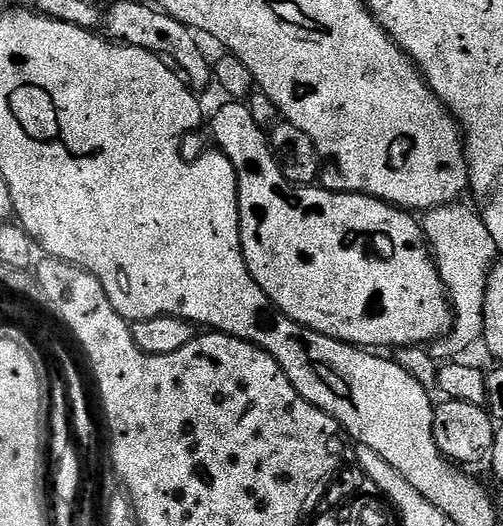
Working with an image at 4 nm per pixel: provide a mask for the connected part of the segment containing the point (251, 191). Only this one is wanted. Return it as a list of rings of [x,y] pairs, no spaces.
[[[225,103],[214,114],[209,132],[237,171],[243,258],[273,307],[305,328],[366,350],[425,346],[446,335],[453,327],[453,309],[418,217],[374,196],[329,192],[320,186],[296,188],[274,156],[266,129],[251,118],[248,103]]]

